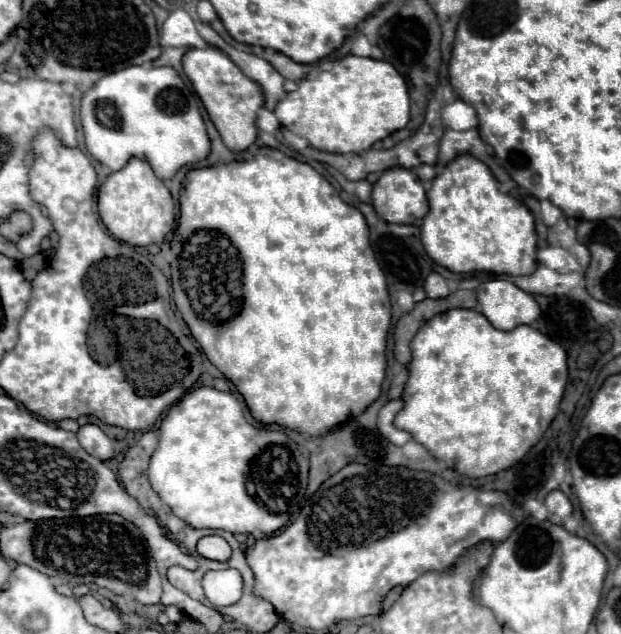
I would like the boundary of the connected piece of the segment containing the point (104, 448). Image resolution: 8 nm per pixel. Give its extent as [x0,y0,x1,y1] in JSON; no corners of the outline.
[76,424,114,460]

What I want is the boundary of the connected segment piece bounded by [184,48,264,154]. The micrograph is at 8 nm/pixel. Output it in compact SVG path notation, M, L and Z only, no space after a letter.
M192 48L184 56L184 72L200 96L210 120L220 132L230 152L240 154L248 150L258 136L258 110L264 106L264 92L260 84L242 74L242 70L218 48Z

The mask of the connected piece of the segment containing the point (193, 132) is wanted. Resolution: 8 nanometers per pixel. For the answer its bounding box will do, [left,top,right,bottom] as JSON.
[80,65,210,180]

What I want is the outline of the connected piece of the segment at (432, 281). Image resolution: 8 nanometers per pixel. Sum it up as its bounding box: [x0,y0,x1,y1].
[424,272,450,298]

